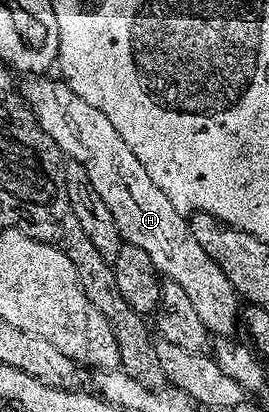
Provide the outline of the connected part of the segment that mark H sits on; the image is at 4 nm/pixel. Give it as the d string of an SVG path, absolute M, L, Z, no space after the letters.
M51 76L28 77L20 83L19 87L24 102L34 113L40 128L70 161L75 161L85 168L85 172L89 175L89 182L97 191L97 196L108 205L109 212L116 221L118 234L122 236L124 242L144 249L149 260L153 262L156 273L170 282L179 284L188 293L189 300L192 301L193 308L196 309L197 316L200 317L201 324L206 326L208 333L216 337L234 335L236 333L235 322L237 326L241 318L241 299L238 292L235 291L229 277L225 276L221 267L194 239L190 223L184 213L179 211L149 179L145 166L133 154L133 150L125 144L125 140L121 139L121 134L113 127L109 118L91 104L86 103L81 96L69 88L66 82L62 80L54 82Z

